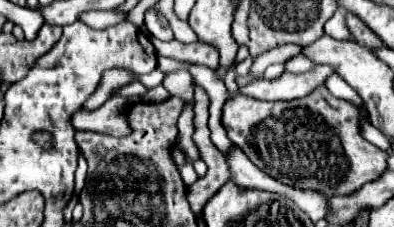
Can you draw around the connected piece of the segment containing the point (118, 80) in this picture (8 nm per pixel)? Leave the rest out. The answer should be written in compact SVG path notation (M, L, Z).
M117 69L107 71L107 75L103 75L103 83L99 85L99 91L95 91L95 95L93 95L89 101L86 101L83 107L87 110L101 107L103 101L107 101L109 95L111 95L115 89L119 89L119 87L131 83L131 81L135 81L135 75L131 75L129 71L117 71Z

